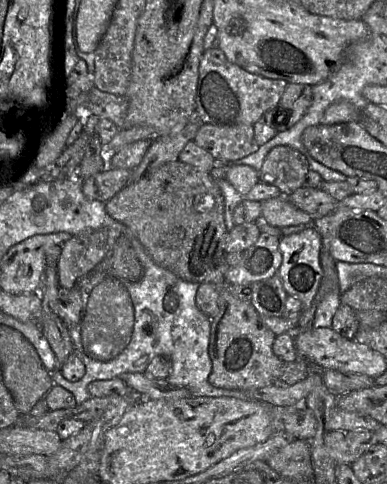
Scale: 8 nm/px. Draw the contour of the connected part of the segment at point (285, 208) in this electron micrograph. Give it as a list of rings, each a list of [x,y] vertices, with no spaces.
[[[280,195],[261,201],[262,220],[267,224],[283,228],[297,225],[311,225],[311,216],[293,205],[287,196]]]

